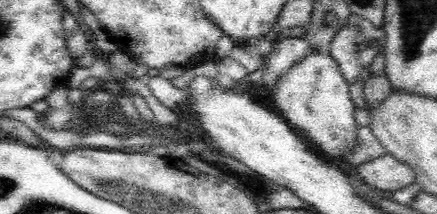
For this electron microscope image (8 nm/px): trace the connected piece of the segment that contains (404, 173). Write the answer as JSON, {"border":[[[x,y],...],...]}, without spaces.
{"border":[[[391,154],[360,165],[357,175],[375,189],[387,194],[415,183],[414,170]]]}

